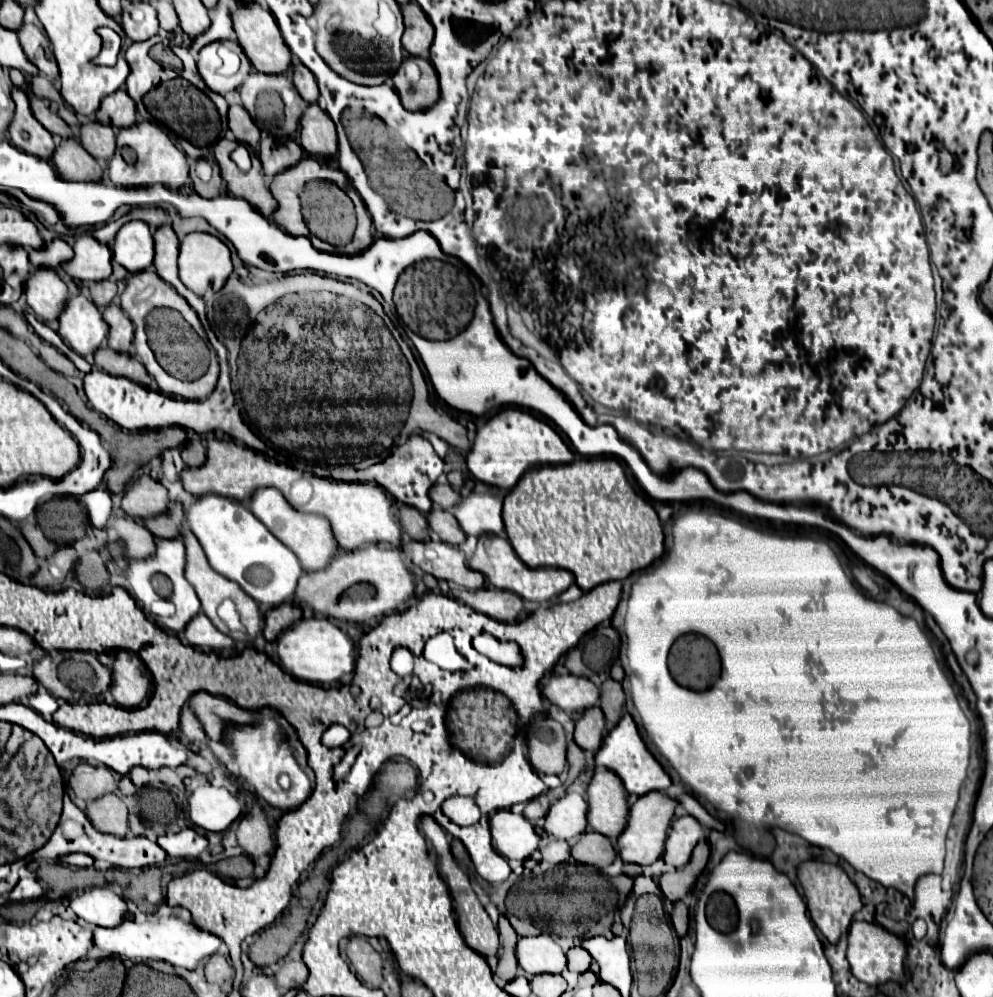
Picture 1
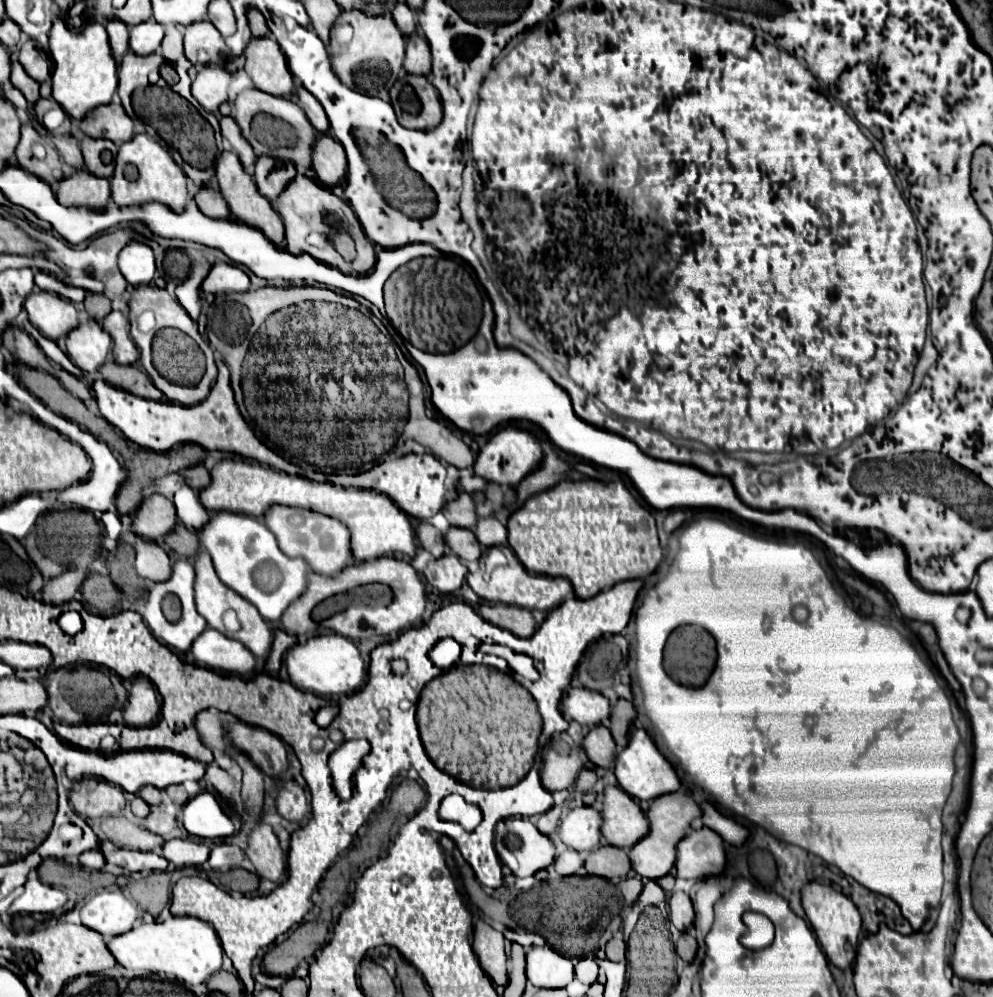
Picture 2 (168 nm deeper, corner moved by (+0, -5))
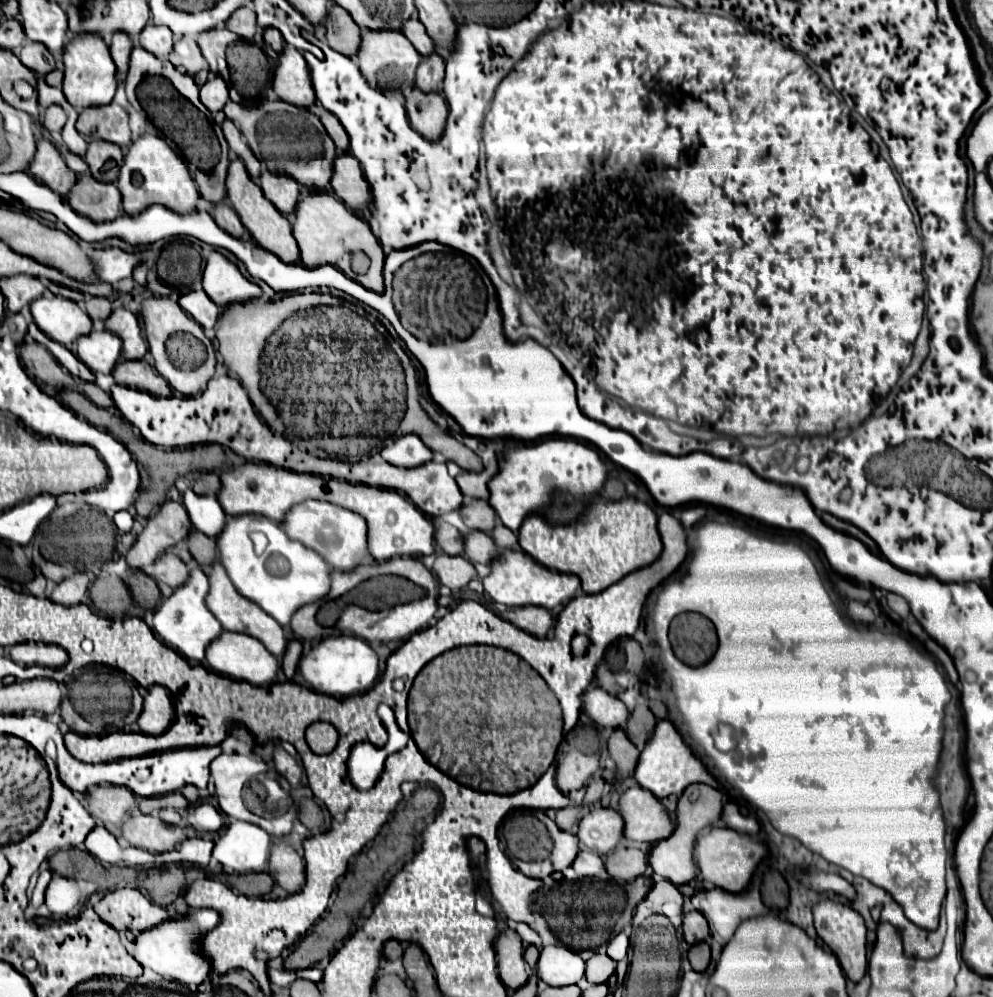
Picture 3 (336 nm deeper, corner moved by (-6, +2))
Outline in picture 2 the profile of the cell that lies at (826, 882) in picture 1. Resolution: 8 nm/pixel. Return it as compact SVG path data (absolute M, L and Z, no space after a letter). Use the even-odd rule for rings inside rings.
M810 883L802 889L802 907L806 911L806 917L812 925L812 931L816 933L816 939L822 945L822 951L828 955L828 959L832 961L832 965L836 965L838 969L848 969L852 967L854 959L856 959L856 949L858 949L858 939L860 939L860 913L854 907L854 903L842 895L836 893L832 887L828 885L818 885L818 883Z

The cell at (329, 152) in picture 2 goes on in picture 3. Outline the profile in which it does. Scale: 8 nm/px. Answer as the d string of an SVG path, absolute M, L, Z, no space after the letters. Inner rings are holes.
M340 152L334 160L334 174L330 180L330 186L334 194L346 202L346 206L358 214L362 214L362 208L368 208L370 204L370 188L364 180L364 174L360 170L360 162L348 154Z

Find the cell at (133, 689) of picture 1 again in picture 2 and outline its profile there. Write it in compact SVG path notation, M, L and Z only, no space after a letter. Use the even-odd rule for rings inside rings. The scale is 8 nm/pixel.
M136 677L132 681L128 709L124 709L124 721L130 727L148 727L158 721L160 701L156 687L148 679Z

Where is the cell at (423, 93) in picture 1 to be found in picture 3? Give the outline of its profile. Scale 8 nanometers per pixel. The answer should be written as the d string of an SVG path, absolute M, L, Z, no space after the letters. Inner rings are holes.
M418 86L410 88L404 100L410 126L418 130L426 140L438 140L444 132L448 106L440 92L424 94Z

